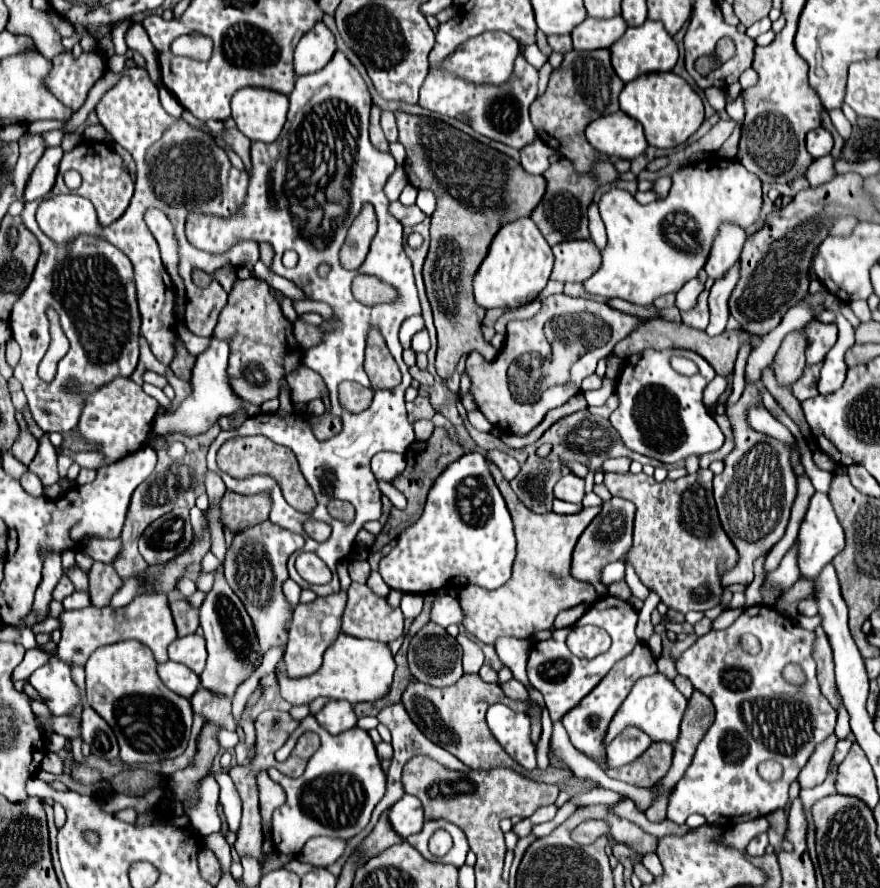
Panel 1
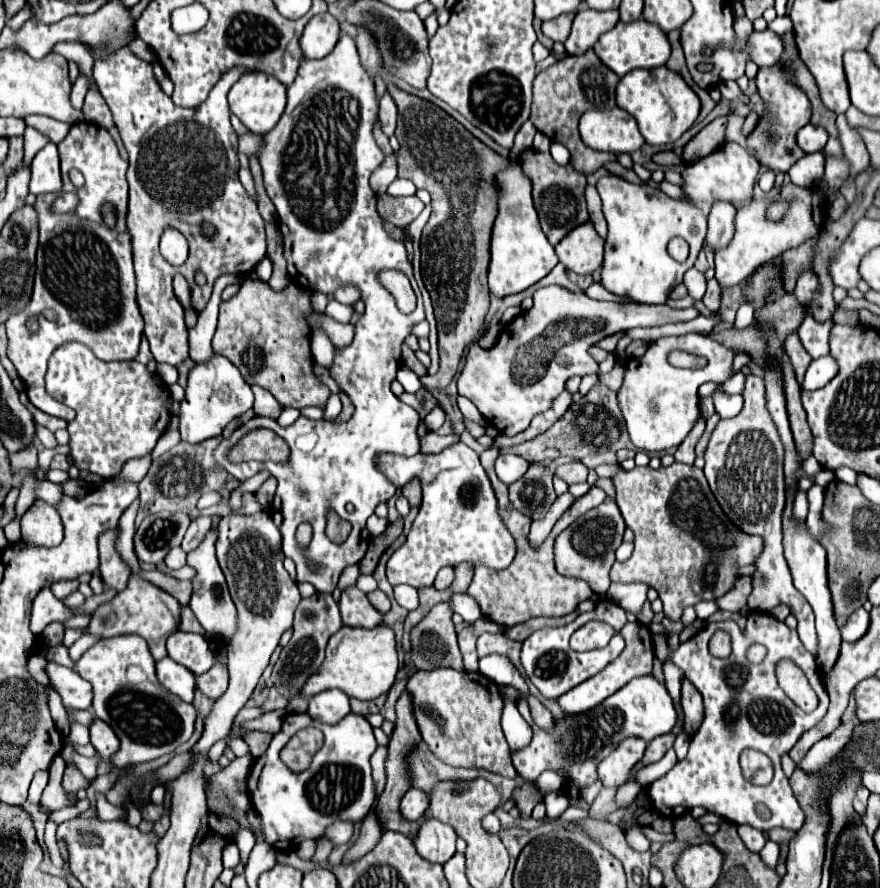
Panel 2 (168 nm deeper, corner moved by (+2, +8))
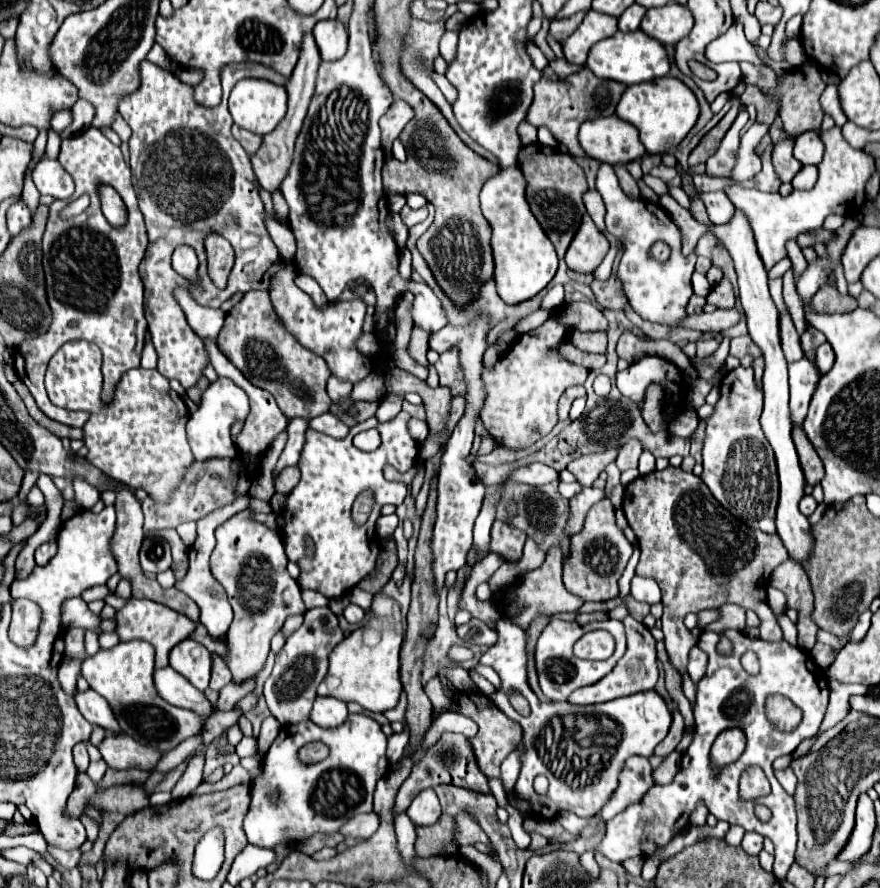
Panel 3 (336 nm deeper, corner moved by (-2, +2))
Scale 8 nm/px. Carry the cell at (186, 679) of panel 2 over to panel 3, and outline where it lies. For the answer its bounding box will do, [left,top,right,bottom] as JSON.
[153,666,213,722]

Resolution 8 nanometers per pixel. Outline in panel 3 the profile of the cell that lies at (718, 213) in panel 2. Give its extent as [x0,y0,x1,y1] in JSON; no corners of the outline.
[701,190,735,224]

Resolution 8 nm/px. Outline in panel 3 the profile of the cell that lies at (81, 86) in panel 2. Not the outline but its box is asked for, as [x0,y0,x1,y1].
[50,109,72,132]

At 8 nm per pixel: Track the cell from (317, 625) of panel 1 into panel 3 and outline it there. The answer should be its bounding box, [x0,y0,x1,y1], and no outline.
[263,608,343,726]

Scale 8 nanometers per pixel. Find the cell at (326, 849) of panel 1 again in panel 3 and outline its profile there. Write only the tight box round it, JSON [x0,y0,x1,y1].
[341,812,379,840]

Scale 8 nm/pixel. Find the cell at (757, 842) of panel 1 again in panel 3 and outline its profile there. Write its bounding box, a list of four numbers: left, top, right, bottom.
[741,832,763,856]

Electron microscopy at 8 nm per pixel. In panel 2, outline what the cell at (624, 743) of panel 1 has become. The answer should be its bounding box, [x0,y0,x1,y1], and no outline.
[599,738,647,786]

